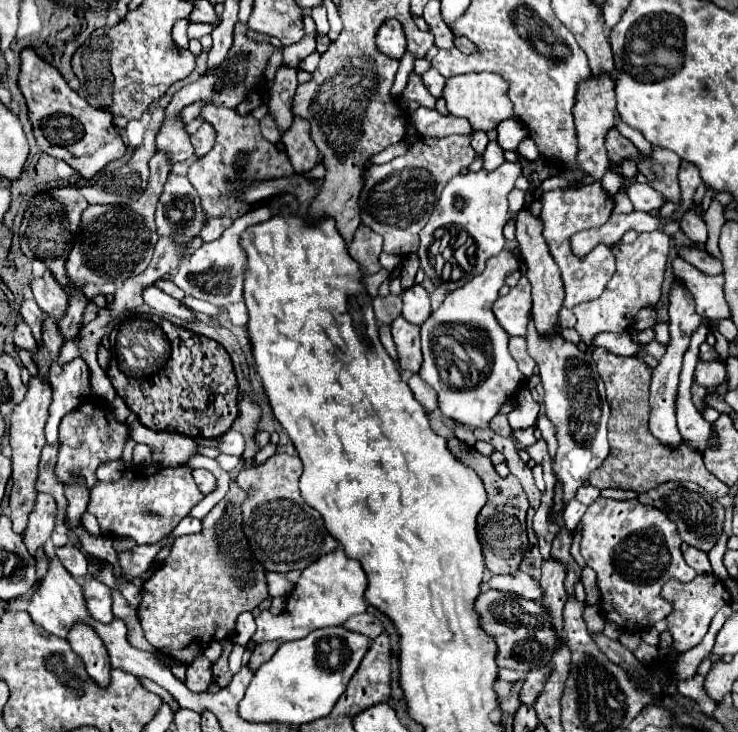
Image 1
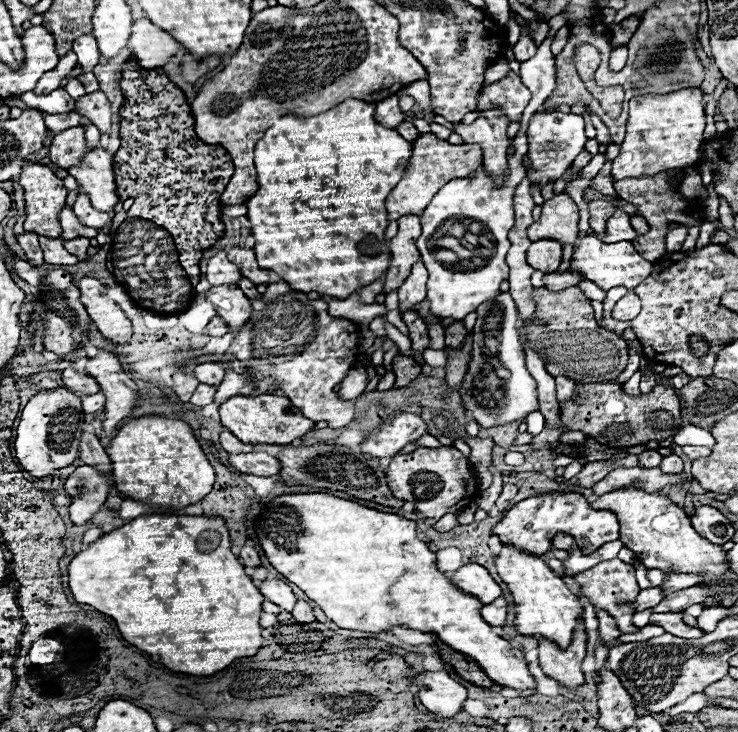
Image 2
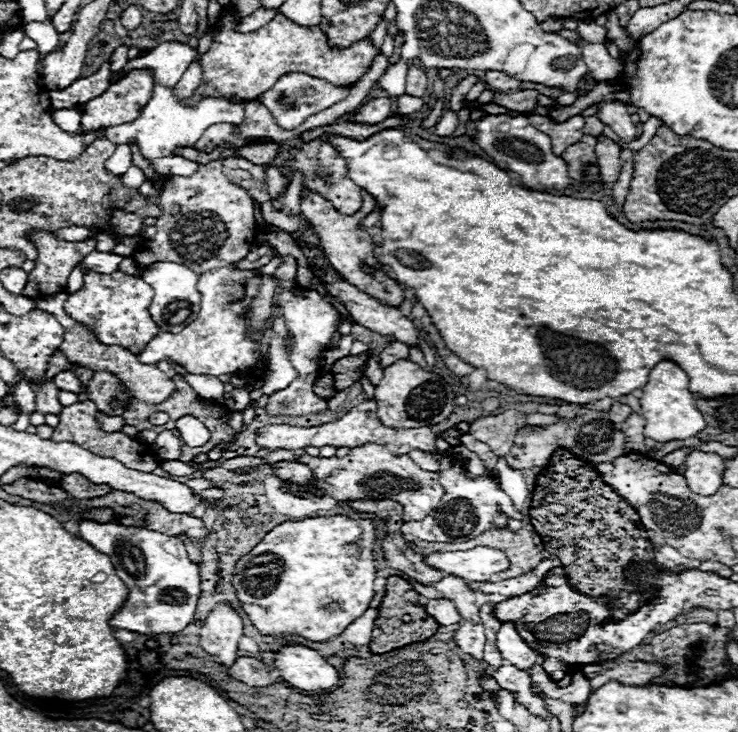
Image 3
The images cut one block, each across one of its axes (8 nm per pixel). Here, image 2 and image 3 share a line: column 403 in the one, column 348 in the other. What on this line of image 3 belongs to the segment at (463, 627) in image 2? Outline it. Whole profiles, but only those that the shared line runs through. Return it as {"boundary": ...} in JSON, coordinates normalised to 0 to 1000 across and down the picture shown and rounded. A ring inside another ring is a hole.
{"boundary":[[[472,705],[388,710],[320,768],[314,790],[320,814],[331,825],[358,831],[331,833],[352,866],[393,863],[423,877],[442,877],[461,869],[472,852],[488,844],[507,817],[507,740],[507,710],[477,710]],[[439,814],[447,814],[455,831],[442,833],[436,825]]]}

